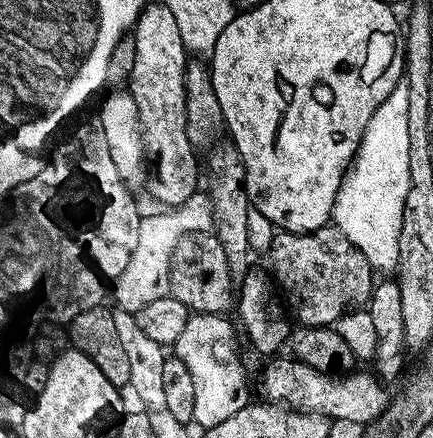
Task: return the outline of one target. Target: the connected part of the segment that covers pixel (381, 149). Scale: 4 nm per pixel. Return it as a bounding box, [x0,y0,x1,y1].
[332,79,411,271]

